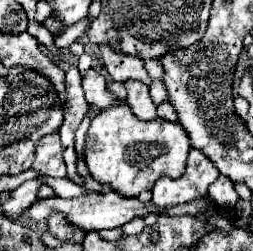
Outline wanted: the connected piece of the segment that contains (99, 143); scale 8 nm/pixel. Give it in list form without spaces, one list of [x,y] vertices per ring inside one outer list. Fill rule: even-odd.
[[[114,105],[92,119],[86,133],[86,167],[98,183],[112,185],[124,197],[138,197],[140,191],[152,189],[160,177],[180,177],[186,169],[190,139],[180,121],[156,117],[142,121],[132,115],[128,105]]]

